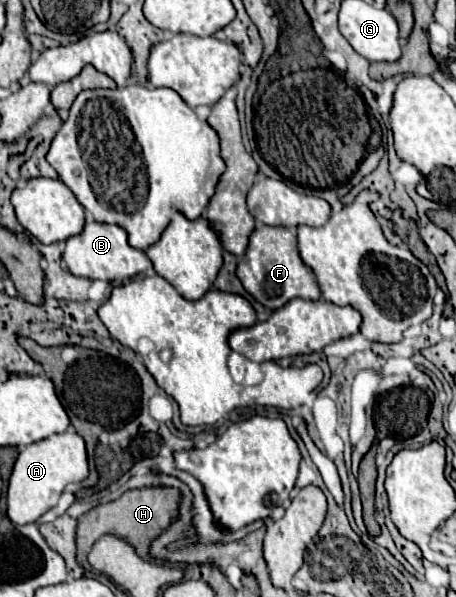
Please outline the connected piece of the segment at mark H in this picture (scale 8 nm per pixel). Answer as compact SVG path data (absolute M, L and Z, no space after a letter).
M155 485L155 487L141 487L141 489L125 491L119 499L93 507L89 513L85 513L77 519L77 563L81 567L85 567L87 571L91 569L87 565L87 553L91 551L93 543L105 533L115 533L115 535L135 543L139 555L143 559L151 559L149 547L151 547L153 539L165 531L165 525L171 525L175 521L175 517L179 517L179 501L181 501L179 489Z

